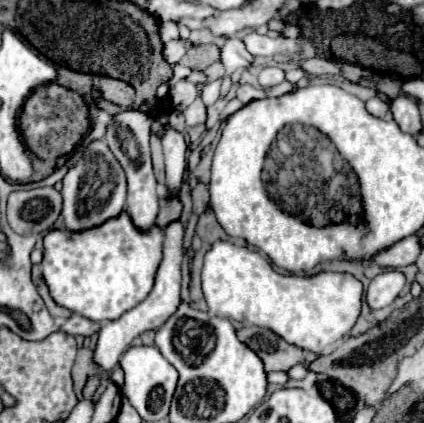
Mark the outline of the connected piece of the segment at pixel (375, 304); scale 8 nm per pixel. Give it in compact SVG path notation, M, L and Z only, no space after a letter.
M400 270L380 272L376 278L372 278L372 282L368 286L366 302L374 310L390 306L398 298L398 294L402 292L404 284L406 284L406 276Z

